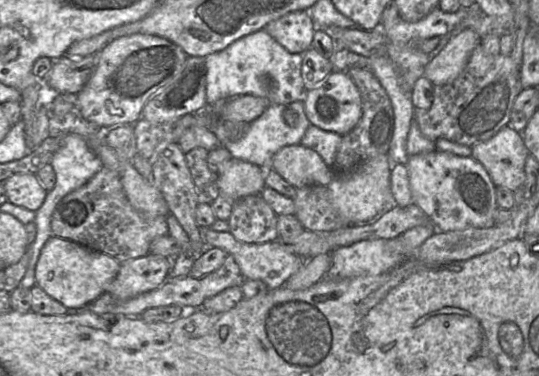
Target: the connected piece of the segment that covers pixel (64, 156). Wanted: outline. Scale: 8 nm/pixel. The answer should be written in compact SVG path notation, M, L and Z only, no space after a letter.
M64 134L62 136L60 148L53 155L50 164L55 171L56 182L54 187L47 192L45 201L41 207L35 212L36 216L34 222L36 223L37 229L36 238L28 247L29 263L24 276L20 281L20 286L28 289L31 289L36 285L36 264L43 246L48 239L52 237L51 219L56 206L67 194L85 185L103 167L100 158L89 147L87 139L77 134Z

